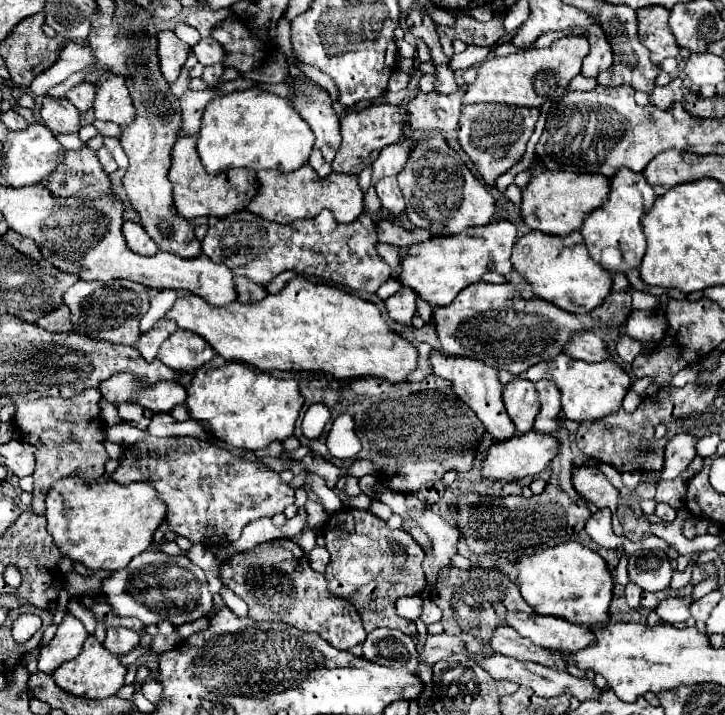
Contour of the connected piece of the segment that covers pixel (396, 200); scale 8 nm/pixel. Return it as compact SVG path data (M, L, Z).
M391 176L391 178L381 178L377 184L375 184L375 190L377 190L377 196L383 204L383 208L391 210L391 216L393 218L399 218L405 210L405 200L403 200L403 194L397 186L397 178Z

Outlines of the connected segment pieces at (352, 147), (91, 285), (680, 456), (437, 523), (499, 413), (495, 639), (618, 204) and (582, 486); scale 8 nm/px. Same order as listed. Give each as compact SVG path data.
M377 104L369 110L361 112L349 112L347 116L341 118L341 148L333 160L333 170L341 174L359 174L361 170L369 168L373 160L379 156L379 152L401 140L403 136L403 126L407 122L407 112L403 106L393 106L393 104Z
M79 280L65 292L65 304L71 310L73 330L93 340L105 340L111 344L133 346L139 340L139 320L149 310L149 298L145 288L129 280L113 282L83 282Z
M673 436L667 440L665 446L665 466L661 470L663 480L675 480L695 458L695 444L693 436Z
M413 494L407 496L407 508L409 508L409 516L421 526L421 530L431 540L431 550L425 554L423 568L427 572L429 586L433 586L437 572L443 566L449 566L449 558L457 554L459 530L453 528L445 518L435 514L427 504L419 502Z
M431 350L429 364L431 364L435 376L441 376L453 384L457 398L461 402L465 402L477 414L477 418L483 422L485 432L491 434L493 442L503 442L503 440L509 440L517 434L517 428L511 422L509 414L505 412L505 406L501 400L503 384L499 382L499 370L497 368L493 368L485 362L479 362L479 360L471 360L471 358L465 360L465 358L457 358L457 356L447 356L439 350Z
M497 624L493 636L491 636L491 648L499 654L517 658L517 660L531 660L531 662L539 662L543 666L553 668L553 664L549 664L549 650L535 646L531 640L525 640L521 636L517 636L517 632L509 626Z
M625 166L615 170L615 176L611 178L611 192L607 202L593 210L581 226L581 232L585 236L585 244L589 248L589 254L597 264L611 272L625 272L631 268L639 268L641 258L647 250L645 234L643 234L643 216L651 210L655 204L653 188L647 184L643 174L637 174Z
M575 468L573 486L577 492L597 508L611 508L612 529L618 536L624 535L623 526L616 512L619 506L619 490L601 474L599 468Z

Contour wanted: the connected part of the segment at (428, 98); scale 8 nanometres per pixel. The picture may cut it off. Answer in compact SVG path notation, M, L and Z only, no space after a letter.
M463 90L441 96L437 92L429 94L417 94L409 104L409 126L413 130L423 130L423 132L451 132L457 128L459 114L461 114L461 96Z

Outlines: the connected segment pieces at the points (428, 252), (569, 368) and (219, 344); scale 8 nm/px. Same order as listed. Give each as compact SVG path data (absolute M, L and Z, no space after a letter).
M491 222L481 228L467 228L461 234L445 236L445 238L431 238L421 244L413 244L403 250L401 272L397 280L411 288L419 298L435 306L447 306L453 298L467 288L481 280L485 272L507 274L513 270L511 266L511 248L517 240L517 230L511 222Z
M559 354L553 360L545 360L541 364L535 364L525 372L525 378L529 380L551 380L561 392L561 410L565 412L565 418L575 420L575 422L585 422L585 420L601 420L621 408L623 396L631 388L631 378L629 374L615 362L615 360L605 360L605 362L581 362L575 360L567 354Z
M301 274L293 276L279 294L267 294L261 302L243 304L239 300L233 300L231 304L225 306L213 306L197 294L185 294L177 298L177 302L167 312L165 318L175 320L181 330L189 330L203 336L213 346L213 350L221 354L225 360L247 362L259 368L261 372L269 370L327 372L337 380L377 376L397 384L405 380L405 376L411 374L417 366L417 348L411 342L405 342L399 334L385 328L381 312L375 304L341 288L311 282Z

